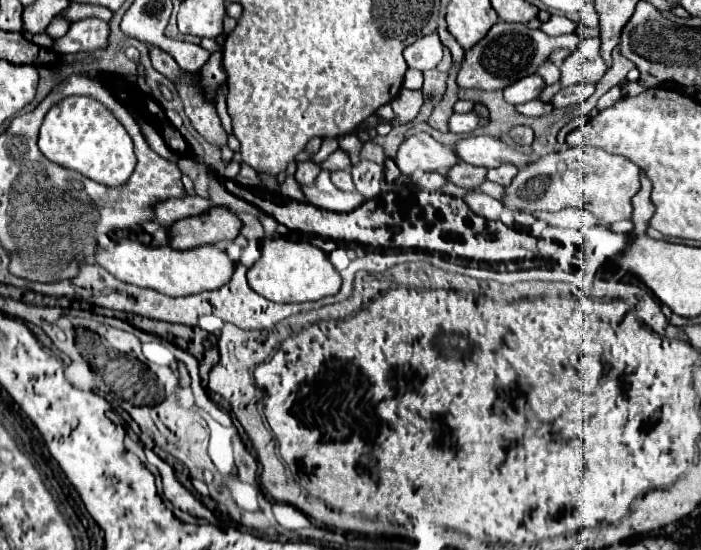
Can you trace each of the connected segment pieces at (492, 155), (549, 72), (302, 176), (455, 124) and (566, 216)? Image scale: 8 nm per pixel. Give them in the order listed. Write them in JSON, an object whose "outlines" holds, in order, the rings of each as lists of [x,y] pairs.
{"outlines":[[[[491,136],[463,138],[453,146],[453,150],[461,162],[473,166],[485,166],[485,168],[497,168],[497,164],[507,164],[507,162],[517,166],[531,162],[529,156],[511,150],[499,138],[491,138]]],[[[545,62],[539,70],[537,70],[539,76],[543,76],[543,80],[547,84],[555,84],[559,80],[559,68],[554,65],[552,62]]],[[[299,162],[297,172],[295,172],[295,180],[299,184],[313,184],[313,180],[317,178],[319,172],[321,172],[319,164],[315,164],[315,162]]],[[[467,112],[467,114],[453,114],[449,118],[449,130],[455,134],[467,134],[473,132],[479,126],[479,116],[475,112]]],[[[565,208],[561,212],[531,212],[539,222],[547,226],[561,226],[561,228],[591,228],[597,224],[597,218],[589,214],[587,210],[575,210],[575,208]]]]}

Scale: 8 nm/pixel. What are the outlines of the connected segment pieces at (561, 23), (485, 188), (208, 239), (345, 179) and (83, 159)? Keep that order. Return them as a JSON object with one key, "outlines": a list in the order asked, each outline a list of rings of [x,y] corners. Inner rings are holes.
{"outlines":[[[[553,14],[549,22],[541,24],[541,30],[549,36],[561,36],[561,34],[571,34],[577,30],[577,24],[573,20],[569,20],[567,16],[561,14]]],[[[485,180],[485,184],[481,184],[479,190],[489,194],[489,196],[493,196],[493,198],[497,198],[497,200],[501,200],[505,196],[505,186],[499,186],[499,184],[489,182],[489,180]]],[[[211,206],[199,216],[177,220],[169,228],[171,246],[177,250],[217,244],[221,240],[235,240],[241,232],[241,220],[227,206]]],[[[339,170],[339,172],[331,172],[331,182],[333,182],[339,190],[345,190],[345,192],[355,190],[349,172],[343,172],[343,170]]],[[[69,96],[47,112],[39,132],[39,148],[55,164],[77,170],[107,186],[125,184],[135,170],[133,142],[121,122],[101,102],[85,96]]]]}

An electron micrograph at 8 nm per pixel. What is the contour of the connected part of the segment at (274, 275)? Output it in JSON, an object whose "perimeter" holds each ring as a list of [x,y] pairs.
{"perimeter":[[[263,238],[261,256],[247,272],[249,286],[271,302],[309,302],[337,294],[341,276],[329,256],[309,242],[291,242],[285,238]]]}

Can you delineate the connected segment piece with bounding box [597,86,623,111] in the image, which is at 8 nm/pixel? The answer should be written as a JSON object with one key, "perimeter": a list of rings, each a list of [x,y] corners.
{"perimeter":[[[614,86],[608,92],[606,92],[598,101],[597,108],[599,111],[609,108],[611,104],[615,104],[619,98],[621,98],[621,88],[619,86]]]}

